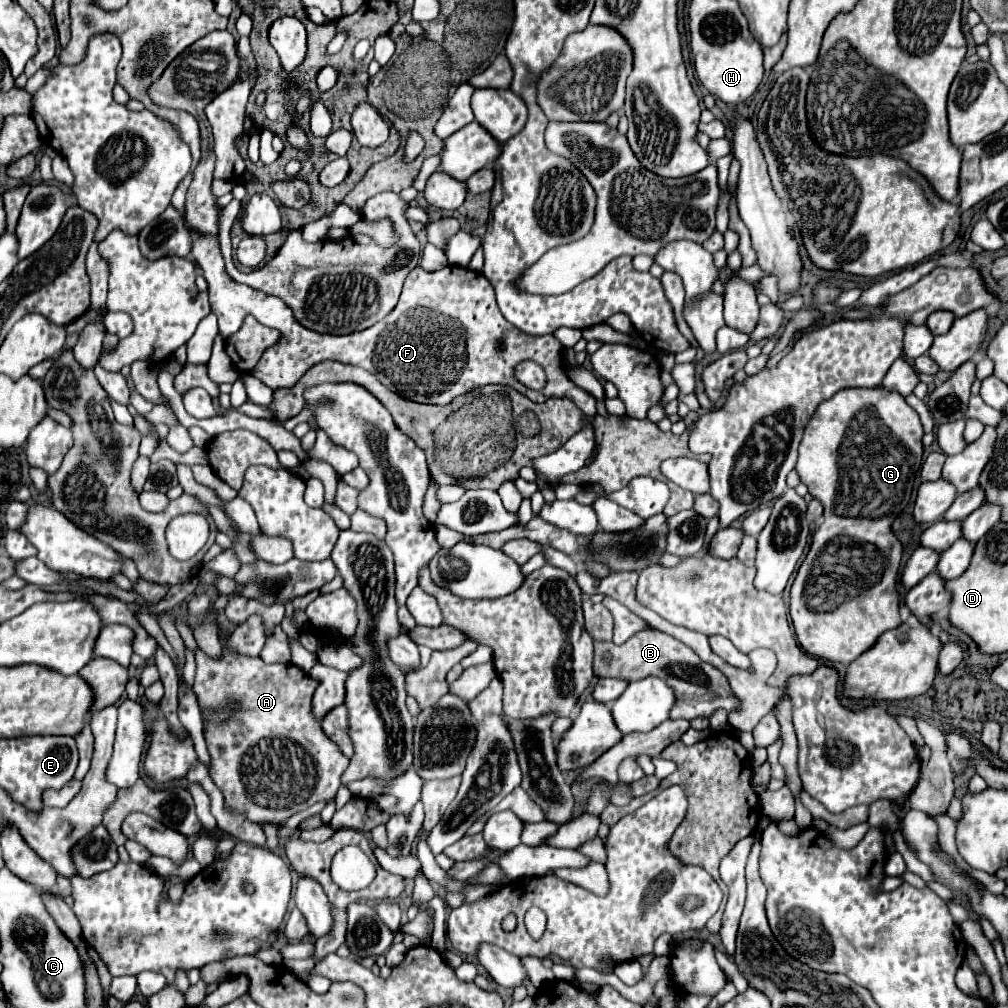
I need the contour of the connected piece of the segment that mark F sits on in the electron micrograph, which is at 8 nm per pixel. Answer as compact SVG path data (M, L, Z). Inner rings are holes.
M194 239L194 247L192 247L192 259L196 261L196 265L202 269L202 275L208 281L208 295L210 295L210 307L212 313L218 317L218 327L220 327L220 335L222 339L228 339L230 335L234 335L240 325L242 319L246 315L256 315L256 319L272 329L278 329L282 333L280 343L276 343L274 347L270 347L265 351L253 369L252 374L258 379L262 379L268 387L278 389L278 387L292 387L308 367L324 361L324 359L334 359L340 363L350 363L350 365L360 365L366 371L376 373L376 377L390 387L392 391L400 393L402 397L416 401L416 403L434 403L434 405L448 405L454 397L464 395L476 387L488 385L488 383L502 383L502 385L512 385L514 389L522 391L522 395L526 395L528 399L542 403L548 397L570 397L570 399L582 399L584 391L578 389L560 369L560 351L562 345L552 337L552 335L544 335L544 337L532 337L526 335L524 331L518 331L514 325L510 325L504 315L498 311L496 299L494 299L494 287L490 285L490 281L482 275L482 273L474 273L466 267L454 267L454 265L446 265L440 271L428 273L422 267L416 267L410 271L410 275L404 281L404 289L400 295L398 305L392 309L390 315L386 315L380 323L372 325L370 329L358 331L358 333L350 333L350 335L328 335L328 333L316 333L310 331L306 327L302 327L294 313L290 311L290 307L286 307L286 303L278 297L266 295L258 289L252 289L248 285L238 285L232 277L228 277L226 269L224 269L224 259L220 253L220 245L216 243L216 239ZM462 327L464 327L464 339L466 339L466 365L462 369ZM524 361L534 361L538 365L544 367L546 371L546 385L540 391L528 389L524 387L516 377L514 377L514 369L518 363Z

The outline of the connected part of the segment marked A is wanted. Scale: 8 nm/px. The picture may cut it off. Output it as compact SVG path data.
M224 643L224 657L220 661L206 657L198 649L196 681L192 689L202 711L222 711L222 707L226 709L230 701L238 705L238 709L230 713L226 721L204 725L204 739L210 753L210 777L222 791L226 809L244 815L256 825L280 825L294 813L300 813L318 801L336 797L336 791L342 783L342 773L346 771L350 759L332 739L326 737L322 727L314 723L314 717L310 715L310 699L316 689L316 683L314 679L310 679L310 675L306 675L292 663L266 665L260 657L252 659L230 653Z

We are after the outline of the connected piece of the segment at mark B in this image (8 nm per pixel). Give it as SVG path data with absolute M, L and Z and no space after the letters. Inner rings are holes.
M646 629L640 631L638 635L630 637L624 645L614 645L614 643L594 643L596 651L596 663L594 663L594 673L600 677L622 677L622 679L642 679L648 675L656 675L660 679L666 679L670 687L674 687L678 701L670 713L670 719L696 719L696 717L712 717L714 711L724 709L726 713L732 713L738 709L740 699L732 693L732 687L728 683L728 677L722 675L720 669L704 663L690 647L680 643L678 639L664 635L658 629Z

